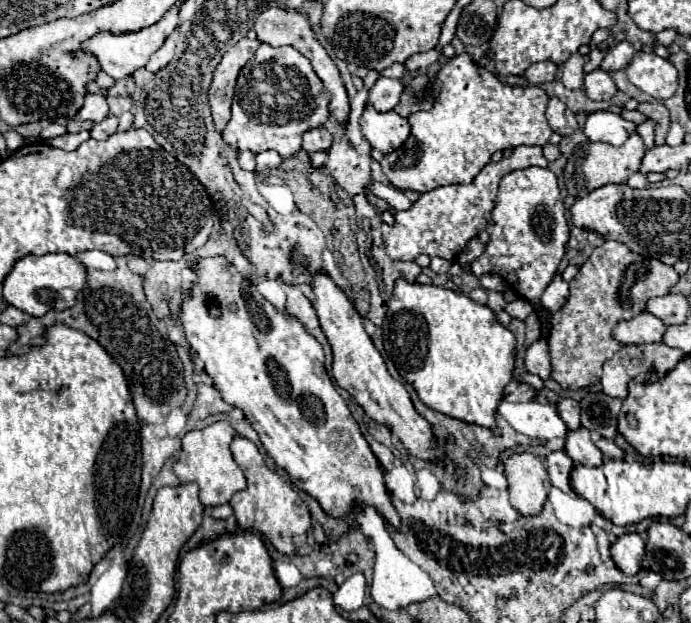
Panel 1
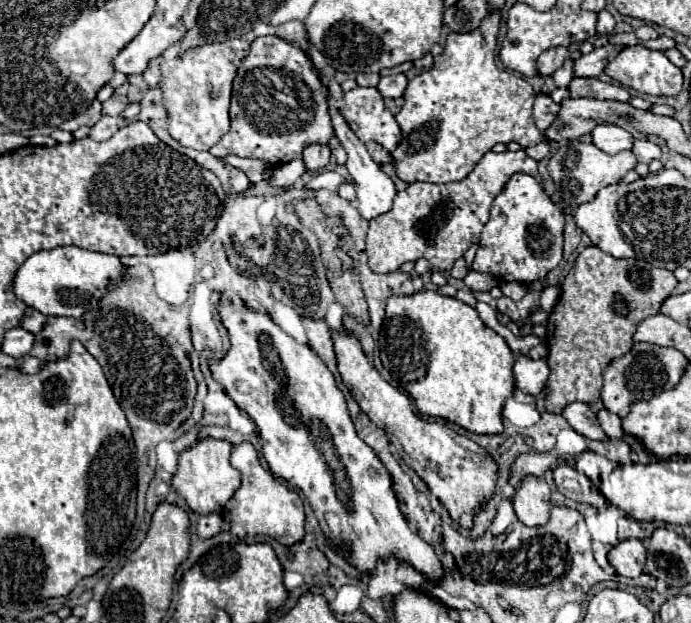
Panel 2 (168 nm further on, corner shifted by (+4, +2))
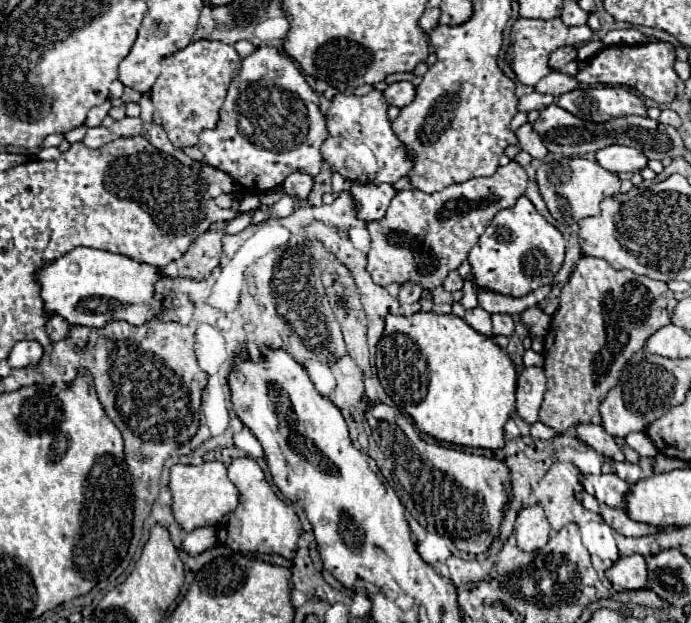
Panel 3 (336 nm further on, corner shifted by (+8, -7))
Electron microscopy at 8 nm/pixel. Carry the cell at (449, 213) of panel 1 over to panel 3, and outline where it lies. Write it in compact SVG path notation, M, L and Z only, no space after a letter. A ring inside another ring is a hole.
M510 161L506 167L498 167L490 177L474 177L464 183L450 185L436 193L424 191L400 191L384 219L368 223L370 251L368 273L376 285L416 281L424 289L432 291L442 285L446 275L466 261L468 251L478 243L492 217L506 207L512 207L520 195L524 195L528 175L524 167Z

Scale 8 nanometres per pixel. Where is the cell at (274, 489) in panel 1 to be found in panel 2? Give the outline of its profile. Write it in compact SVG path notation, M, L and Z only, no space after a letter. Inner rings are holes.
M250 442L234 446L230 462L242 474L242 486L224 506L224 518L230 524L230 534L238 538L266 534L276 538L284 546L294 546L296 542L300 542L304 538L304 506L298 492L284 486L272 476L272 472L262 468L258 452Z

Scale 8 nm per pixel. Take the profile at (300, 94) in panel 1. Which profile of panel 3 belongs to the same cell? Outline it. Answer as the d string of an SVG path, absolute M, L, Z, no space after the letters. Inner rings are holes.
M258 47L252 55L242 59L240 73L232 79L226 101L220 109L218 127L214 131L202 131L198 147L208 165L228 173L238 185L246 187L244 191L256 195L282 185L284 179L296 169L318 175L324 163L320 157L320 145L328 137L326 119L318 105L318 95L310 89L308 81L288 55L280 53L276 47Z

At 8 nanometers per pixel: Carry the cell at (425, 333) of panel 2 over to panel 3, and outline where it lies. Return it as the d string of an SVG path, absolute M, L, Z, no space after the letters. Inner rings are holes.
M418 311L410 317L404 315L388 315L386 317L386 329L382 339L378 341L378 353L376 353L376 369L378 369L378 377L382 381L382 387L386 389L386 393L392 397L392 401L406 411L414 423L418 425L418 429L426 435L436 437L438 441L450 441L456 445L466 445L466 447L482 447L482 449L500 449L504 445L504 423L508 421L508 417L516 411L514 407L514 393L516 393L516 367L512 363L512 359L494 343L492 337L486 337L482 333L478 333L474 327L470 327L464 319L456 317L456 315L436 315L432 311Z

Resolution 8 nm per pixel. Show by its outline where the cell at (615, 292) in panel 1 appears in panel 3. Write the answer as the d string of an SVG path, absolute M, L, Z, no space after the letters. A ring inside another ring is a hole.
M584 255L570 281L560 293L560 309L552 315L552 325L544 335L544 369L548 377L544 401L540 407L540 421L558 433L568 433L576 423L600 425L598 405L606 397L608 389L616 385L624 363L638 351L642 351L646 339L660 327L670 323L666 313L668 285L654 281L632 271L618 271L608 261Z

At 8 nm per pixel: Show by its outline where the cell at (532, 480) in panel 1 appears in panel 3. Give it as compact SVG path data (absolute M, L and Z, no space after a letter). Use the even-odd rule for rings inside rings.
M528 505L518 513L514 523L514 537L518 547L524 551L536 551L548 543L550 525L540 505Z

